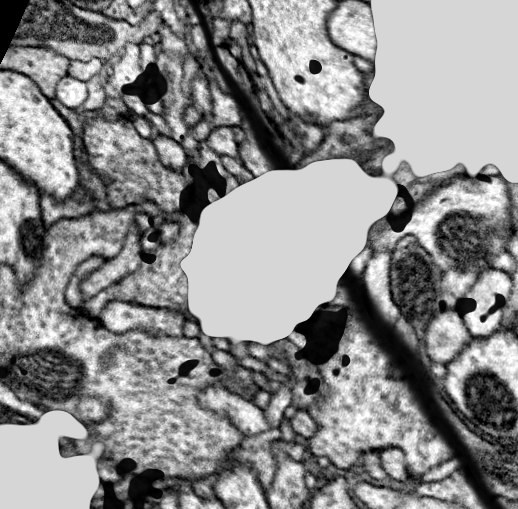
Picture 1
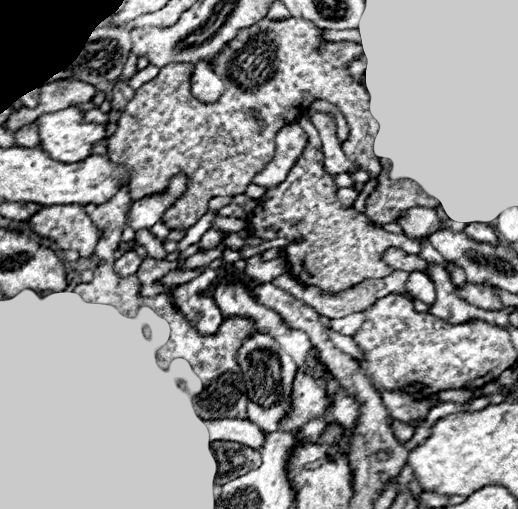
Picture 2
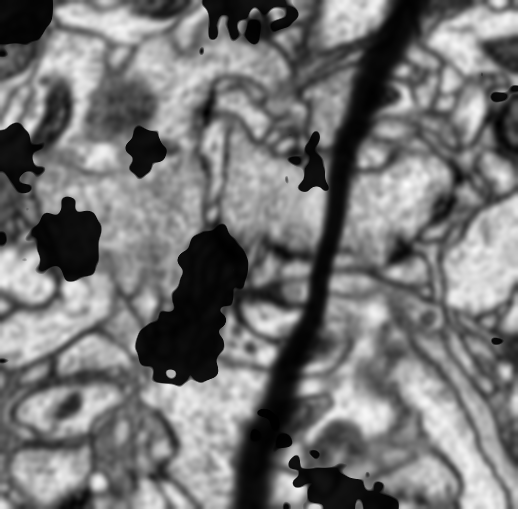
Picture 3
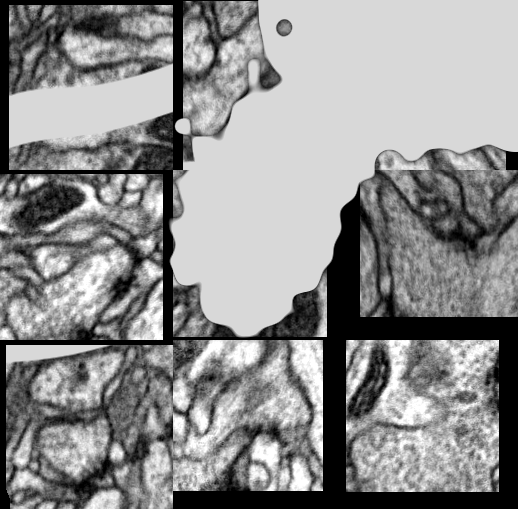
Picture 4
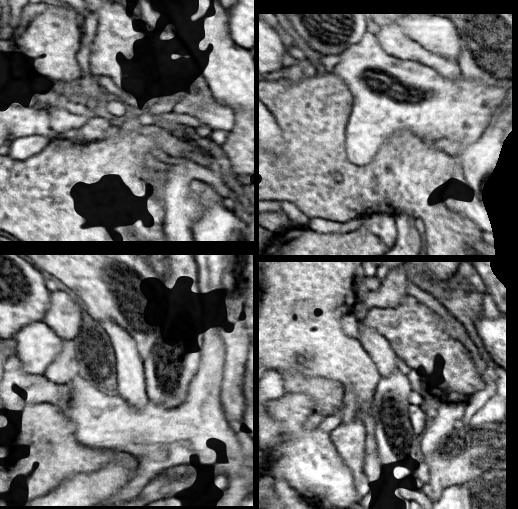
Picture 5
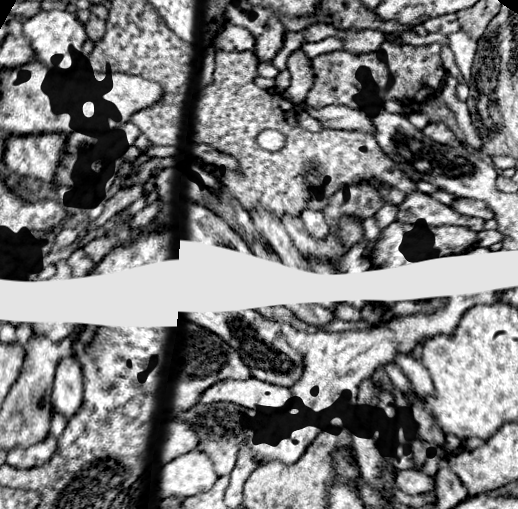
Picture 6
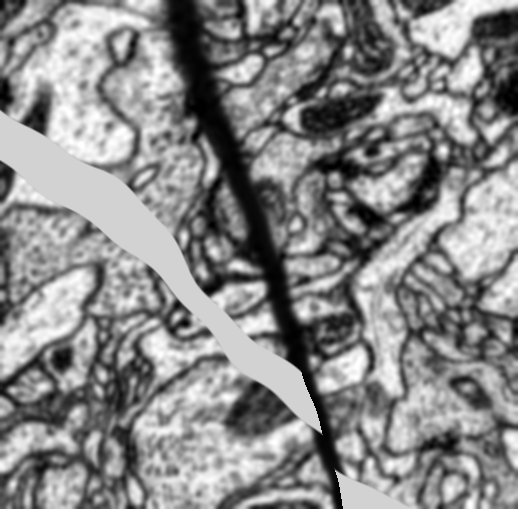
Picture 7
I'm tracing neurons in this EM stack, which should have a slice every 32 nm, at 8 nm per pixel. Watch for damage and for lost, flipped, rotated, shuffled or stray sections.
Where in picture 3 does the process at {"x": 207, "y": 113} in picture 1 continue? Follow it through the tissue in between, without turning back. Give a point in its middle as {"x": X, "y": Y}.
{"x": 389, "y": 129}

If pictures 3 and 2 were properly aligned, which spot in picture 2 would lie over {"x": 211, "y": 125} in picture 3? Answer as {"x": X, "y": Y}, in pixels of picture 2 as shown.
{"x": 296, "y": 127}

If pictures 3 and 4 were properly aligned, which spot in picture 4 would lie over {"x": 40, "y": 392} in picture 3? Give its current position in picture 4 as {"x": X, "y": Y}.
{"x": 47, "y": 367}

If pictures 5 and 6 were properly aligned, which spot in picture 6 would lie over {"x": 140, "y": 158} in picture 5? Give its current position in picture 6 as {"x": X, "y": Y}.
{"x": 140, "y": 223}

